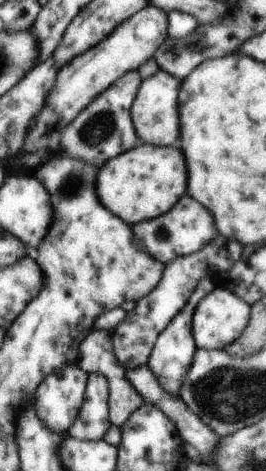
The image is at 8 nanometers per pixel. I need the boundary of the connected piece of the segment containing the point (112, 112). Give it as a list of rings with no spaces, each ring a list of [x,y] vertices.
[[[138,71],[128,72],[117,79],[104,93],[93,99],[61,133],[62,152],[73,160],[102,167],[120,153],[136,147],[140,139],[133,126],[130,110],[140,84]]]

